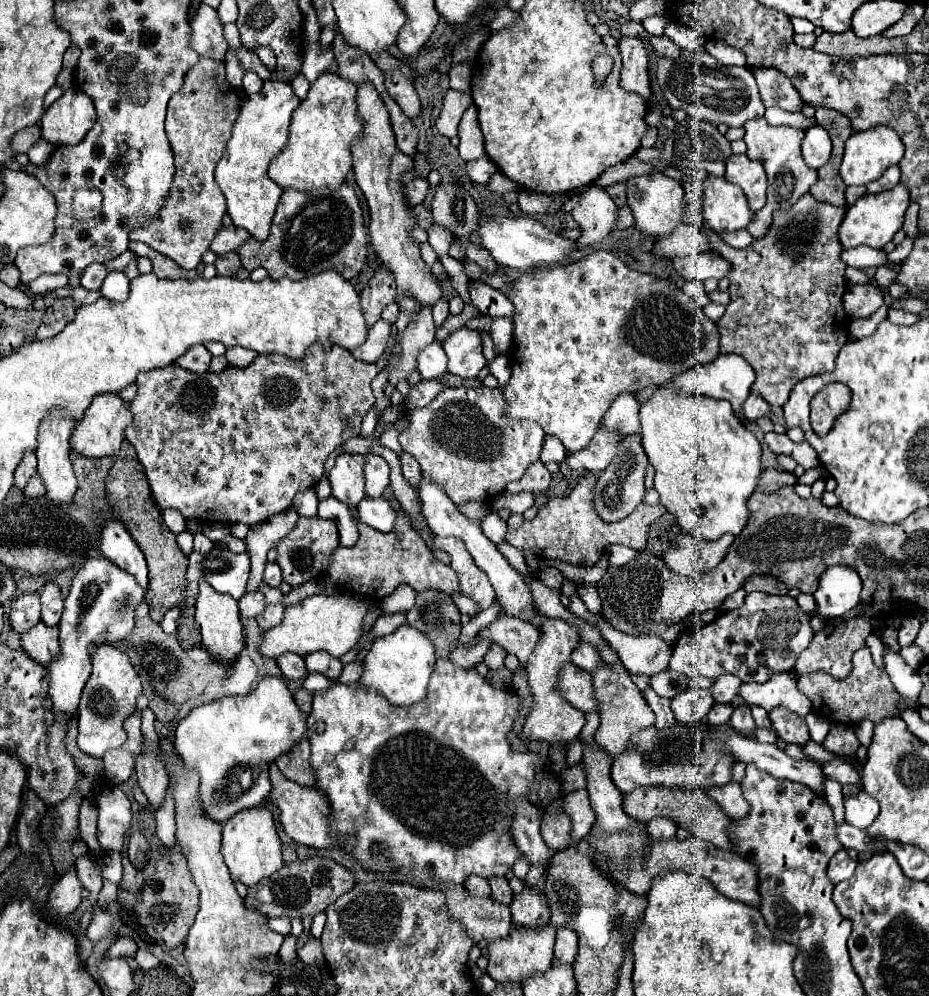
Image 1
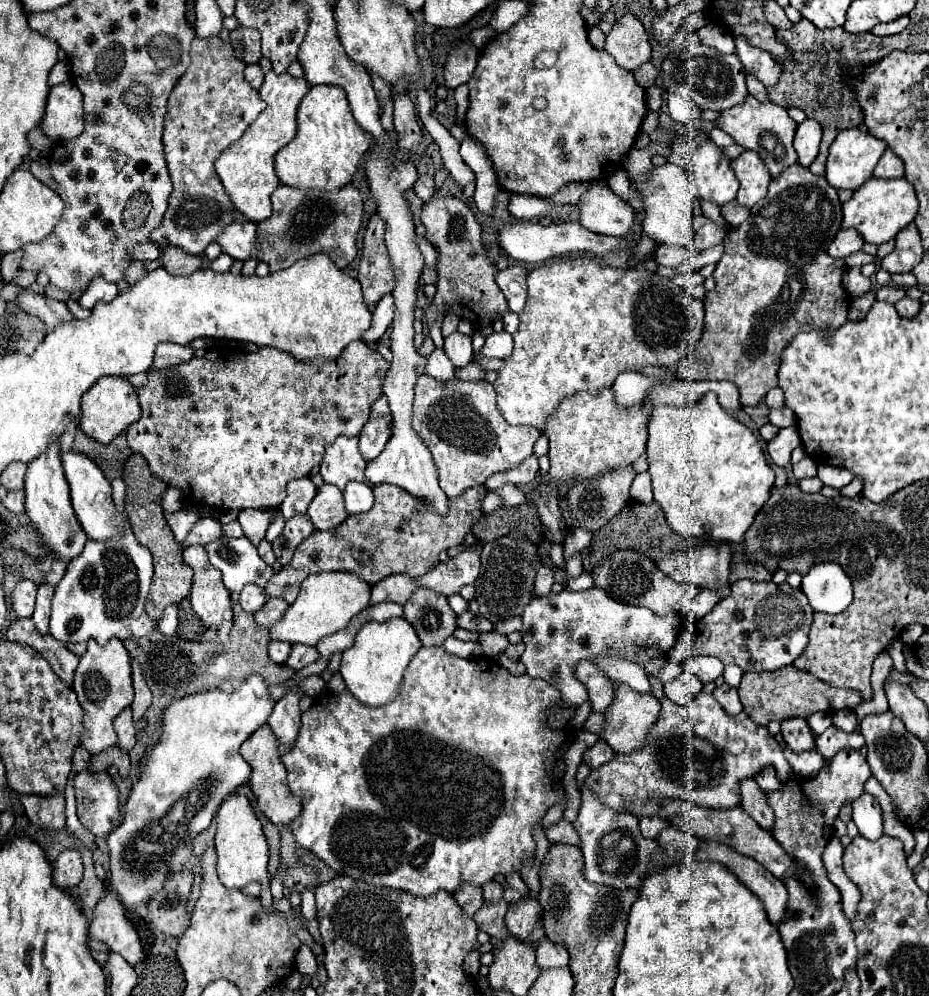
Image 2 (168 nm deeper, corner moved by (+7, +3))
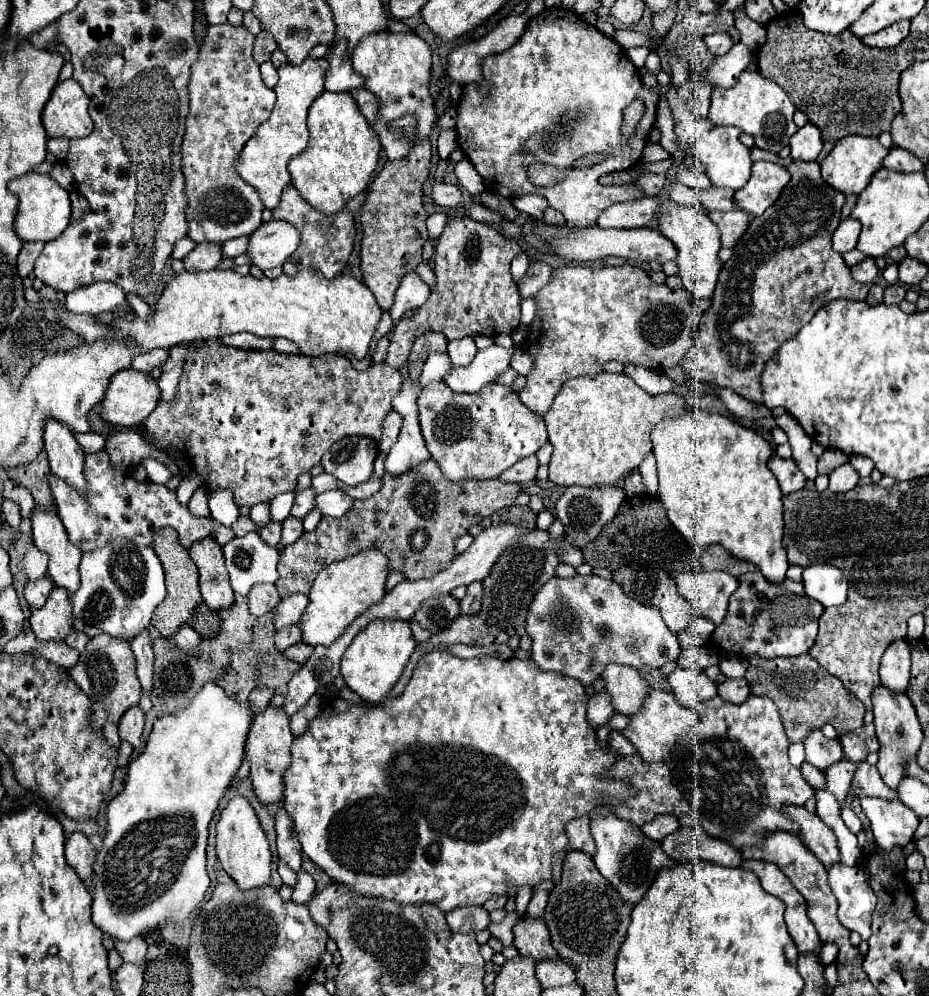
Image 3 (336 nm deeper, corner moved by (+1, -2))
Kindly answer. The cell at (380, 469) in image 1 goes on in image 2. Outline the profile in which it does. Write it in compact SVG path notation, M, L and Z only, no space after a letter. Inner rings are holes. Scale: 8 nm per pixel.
M383 395L373 403L371 417L359 435L361 437L359 449L367 463L377 459L389 441L389 421L385 419L385 415L389 415L389 403L387 397Z

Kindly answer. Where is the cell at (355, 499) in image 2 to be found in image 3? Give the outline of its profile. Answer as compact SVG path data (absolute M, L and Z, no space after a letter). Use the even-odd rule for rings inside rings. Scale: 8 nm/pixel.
M329 490L329 492L321 492L315 496L315 508L323 514L323 516L343 516L353 504L353 498L345 492L345 490Z

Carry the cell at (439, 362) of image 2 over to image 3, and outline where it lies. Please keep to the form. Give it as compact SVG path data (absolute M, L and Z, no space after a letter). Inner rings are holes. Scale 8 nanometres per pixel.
M497 344L477 352L475 360L469 366L453 366L449 376L445 378L445 384L453 392L465 392L475 394L483 386L491 384L499 374L503 374L509 368L509 360L515 352L513 348L501 348Z

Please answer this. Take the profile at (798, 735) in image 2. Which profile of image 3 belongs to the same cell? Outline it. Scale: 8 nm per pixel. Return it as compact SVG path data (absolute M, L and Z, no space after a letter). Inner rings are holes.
M813 730L803 740L803 744L807 750L807 762L821 770L827 770L829 766L845 760L845 752L839 738L825 738L819 730Z

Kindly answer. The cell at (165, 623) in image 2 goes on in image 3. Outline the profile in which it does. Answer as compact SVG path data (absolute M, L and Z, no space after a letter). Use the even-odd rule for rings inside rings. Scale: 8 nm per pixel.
M191 626L181 628L173 640L175 640L175 644L177 644L181 650L185 650L185 652L193 652L193 650L201 644L201 636L199 636Z

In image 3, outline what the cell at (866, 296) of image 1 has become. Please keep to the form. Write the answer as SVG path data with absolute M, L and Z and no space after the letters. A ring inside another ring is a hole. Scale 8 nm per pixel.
M865 258L863 262L851 266L851 272L853 272L853 278L857 282L873 282L877 278L877 274L879 274L875 258Z

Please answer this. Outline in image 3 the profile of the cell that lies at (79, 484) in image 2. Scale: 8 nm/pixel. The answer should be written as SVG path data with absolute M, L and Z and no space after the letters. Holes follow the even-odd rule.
M47 418L43 428L43 440L51 472L61 476L63 480L69 480L75 488L81 488L81 484L85 484L85 476L81 472L85 458L73 432L59 420Z

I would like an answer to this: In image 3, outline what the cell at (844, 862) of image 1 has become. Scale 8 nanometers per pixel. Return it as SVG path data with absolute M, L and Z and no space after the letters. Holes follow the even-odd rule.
M837 864L837 868L829 868L829 884L833 888L833 894L837 896L837 902L839 902L839 910L837 910L839 922L847 930L857 932L863 940L869 940L869 936L871 936L871 914L875 910L877 896L873 892L871 884L867 882L865 870L859 864L853 868L849 868L845 864Z

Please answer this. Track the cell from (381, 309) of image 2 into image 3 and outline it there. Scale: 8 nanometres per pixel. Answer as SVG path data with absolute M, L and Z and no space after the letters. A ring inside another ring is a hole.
M411 270L407 272L403 278L401 278L401 286L395 294L395 304L391 306L391 316L393 320L401 320L401 316L409 310L415 310L415 308L421 308L425 304L425 300L429 298L431 294L431 288L421 280L421 276Z

